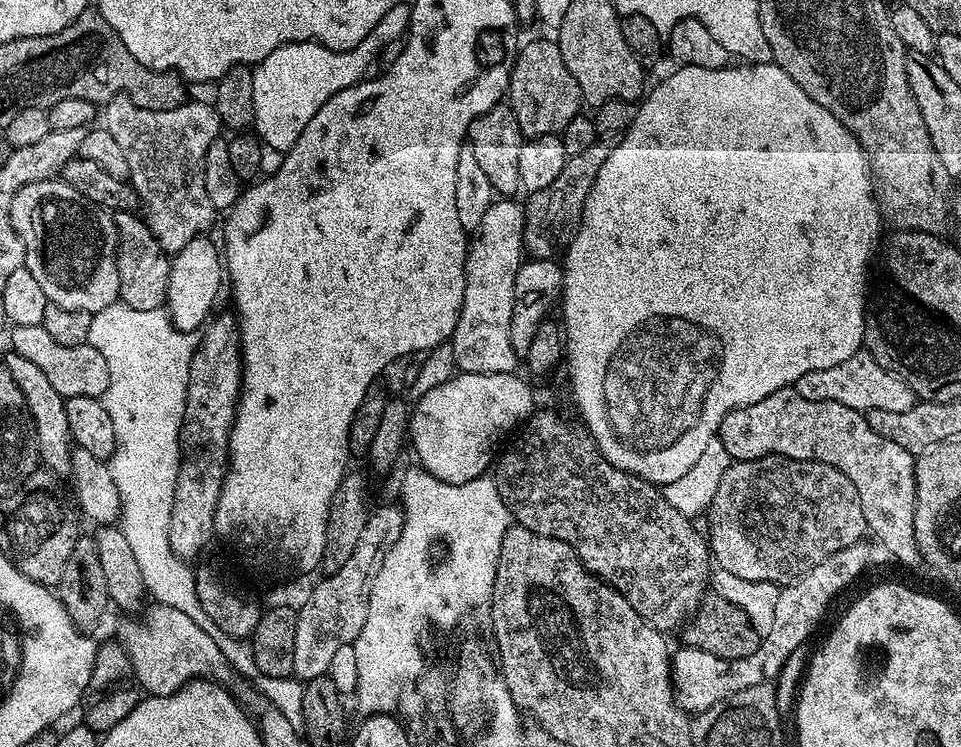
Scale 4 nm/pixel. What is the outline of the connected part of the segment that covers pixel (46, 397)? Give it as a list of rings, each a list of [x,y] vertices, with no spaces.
[[[14,351],[7,353],[2,362],[14,374],[14,382],[18,382],[18,390],[22,390],[22,398],[32,415],[34,434],[36,435],[36,454],[39,463],[49,472],[61,478],[71,477],[73,442],[70,434],[70,422],[66,419],[65,399],[53,384],[46,378],[46,374],[34,362],[22,358],[22,354]]]

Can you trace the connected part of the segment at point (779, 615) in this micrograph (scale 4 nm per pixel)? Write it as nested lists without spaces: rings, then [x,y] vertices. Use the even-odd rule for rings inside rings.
[[[868,542],[851,544],[842,550],[830,554],[820,564],[797,576],[795,580],[783,585],[778,594],[778,604],[775,611],[774,628],[770,634],[761,639],[756,652],[748,657],[736,657],[729,660],[726,657],[715,656],[706,650],[691,646],[680,646],[674,652],[674,695],[677,704],[689,714],[699,714],[710,706],[730,698],[730,694],[738,694],[750,686],[767,684],[775,681],[779,672],[786,665],[790,654],[798,647],[809,643],[808,635],[820,624],[828,603],[843,590],[847,584],[852,584],[864,572],[864,567],[872,560],[872,548]]]

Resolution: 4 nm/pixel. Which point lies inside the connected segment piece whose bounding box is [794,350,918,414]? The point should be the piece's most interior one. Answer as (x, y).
(860, 383)

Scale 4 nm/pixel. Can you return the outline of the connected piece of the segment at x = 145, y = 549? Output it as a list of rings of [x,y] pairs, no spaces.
[[[117,302],[106,306],[106,310],[98,310],[92,313],[90,334],[88,335],[87,344],[94,346],[94,350],[98,350],[98,354],[102,354],[102,358],[106,358],[106,366],[110,369],[110,386],[106,386],[102,399],[106,406],[106,414],[110,414],[110,422],[114,422],[114,434],[116,435],[116,453],[112,455],[111,460],[107,461],[107,466],[110,470],[110,478],[114,478],[114,486],[118,486],[118,498],[120,499],[120,518],[118,526],[122,530],[122,534],[126,538],[130,550],[135,555],[136,561],[138,561],[138,570],[142,573],[145,593],[159,604],[169,604],[174,610],[182,610],[182,614],[186,614],[186,618],[190,618],[198,626],[202,626],[202,630],[206,630],[206,634],[210,634],[210,638],[214,638],[214,642],[218,642],[218,650],[222,650],[222,654],[226,658],[226,662],[232,668],[233,673],[235,673],[237,677],[245,676],[246,679],[252,680],[253,686],[265,696],[263,699],[267,701],[267,703],[273,704],[286,718],[290,718],[292,724],[299,725],[301,723],[302,698],[304,696],[305,685],[295,678],[279,680],[278,678],[270,678],[269,676],[261,674],[258,670],[258,666],[254,662],[251,643],[249,643],[247,639],[226,634],[214,624],[214,618],[210,618],[210,614],[206,614],[206,610],[202,606],[202,602],[196,593],[195,571],[193,571],[191,567],[188,569],[187,566],[184,565],[187,563],[170,550],[170,538],[168,537],[170,534],[170,510],[174,510],[174,486],[178,482],[178,466],[180,465],[180,427],[184,424],[186,394],[188,393],[188,379],[190,378],[190,362],[192,361],[192,355],[196,350],[197,343],[197,333],[183,332],[180,329],[176,329],[164,308],[159,308],[158,310],[134,310],[130,306]]]

